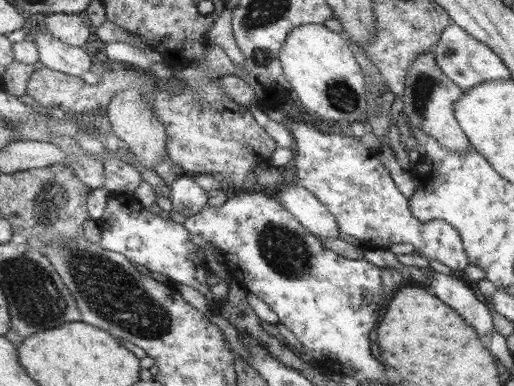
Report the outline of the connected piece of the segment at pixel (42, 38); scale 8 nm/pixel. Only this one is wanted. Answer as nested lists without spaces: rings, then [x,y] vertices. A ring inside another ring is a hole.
[[[49,30],[35,32],[34,42],[40,51],[40,61],[43,65],[61,73],[75,77],[83,77],[91,67],[91,55],[84,47],[75,47],[57,39]]]

